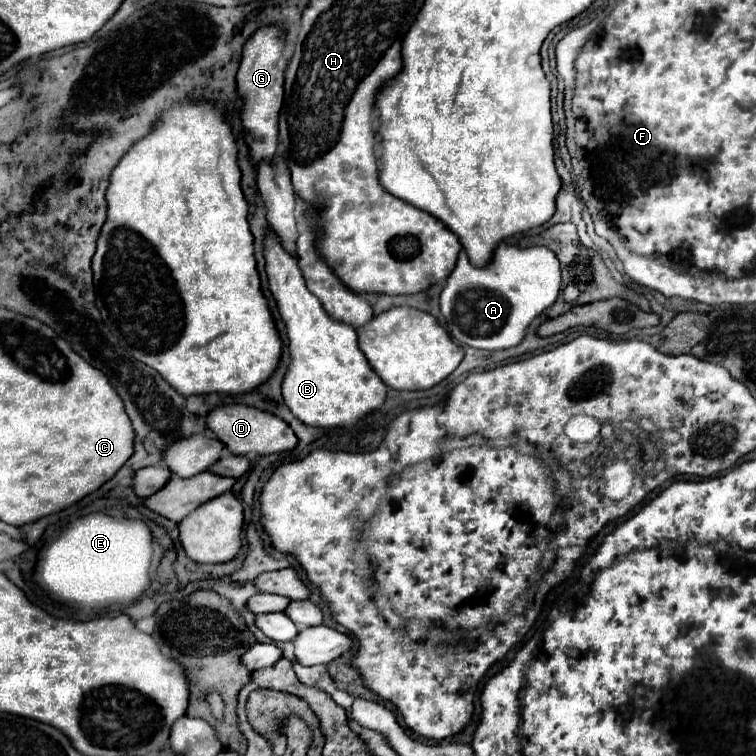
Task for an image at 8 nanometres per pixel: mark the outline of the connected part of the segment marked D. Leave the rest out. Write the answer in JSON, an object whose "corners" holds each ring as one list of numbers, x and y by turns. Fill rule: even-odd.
{"corners":[[230,404,230,406,220,406,212,410,212,414,208,414,208,428,230,448,232,454,254,452,258,456,266,456,266,454,290,452,298,444,296,434,282,418,242,404]]}

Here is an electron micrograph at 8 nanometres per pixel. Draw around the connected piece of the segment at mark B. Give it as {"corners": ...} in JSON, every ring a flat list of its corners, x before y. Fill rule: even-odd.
{"corners":[[270,232,264,240,264,256,270,292,276,298,290,340,292,362,282,384,286,406,306,426,354,426,366,414,378,410,384,404,388,386,368,366,368,360,358,348,356,330,328,318,318,298,306,288,302,272,298,268,298,260,280,246,280,240,274,232]]}

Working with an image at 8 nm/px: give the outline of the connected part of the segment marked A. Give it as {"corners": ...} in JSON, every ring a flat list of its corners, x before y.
{"corners":[[500,244,494,252,492,264,484,268,476,268,468,262,466,252,462,250,458,256,458,264,454,272,448,276,446,286,440,294,440,310,446,320,446,326,454,340,460,344,480,348,480,350,506,350,518,346,532,320,542,314,548,306,554,304,554,300,560,294,560,262,552,254,552,250,544,246,532,246,532,248,516,248,508,244]]}

